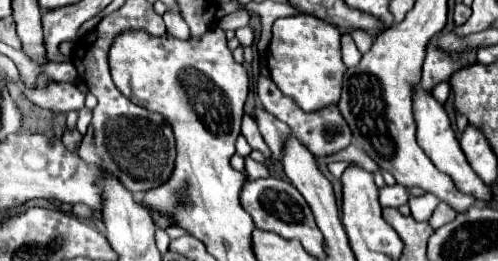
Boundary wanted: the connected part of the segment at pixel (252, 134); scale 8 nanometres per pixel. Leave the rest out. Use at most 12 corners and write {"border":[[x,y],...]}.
{"border":[[249,113],[243,115],[241,133],[253,149],[267,157],[271,151],[265,145],[259,127]]}

